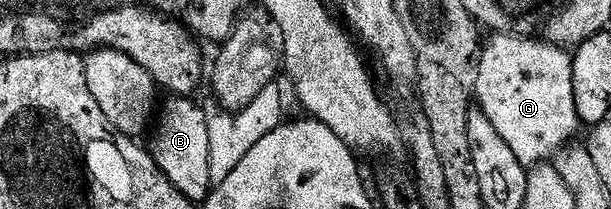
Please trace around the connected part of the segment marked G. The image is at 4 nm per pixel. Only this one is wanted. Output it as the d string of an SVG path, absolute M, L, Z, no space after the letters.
M494 34L490 39L480 54L476 102L525 167L546 162L581 129L573 97L572 54L532 38Z

